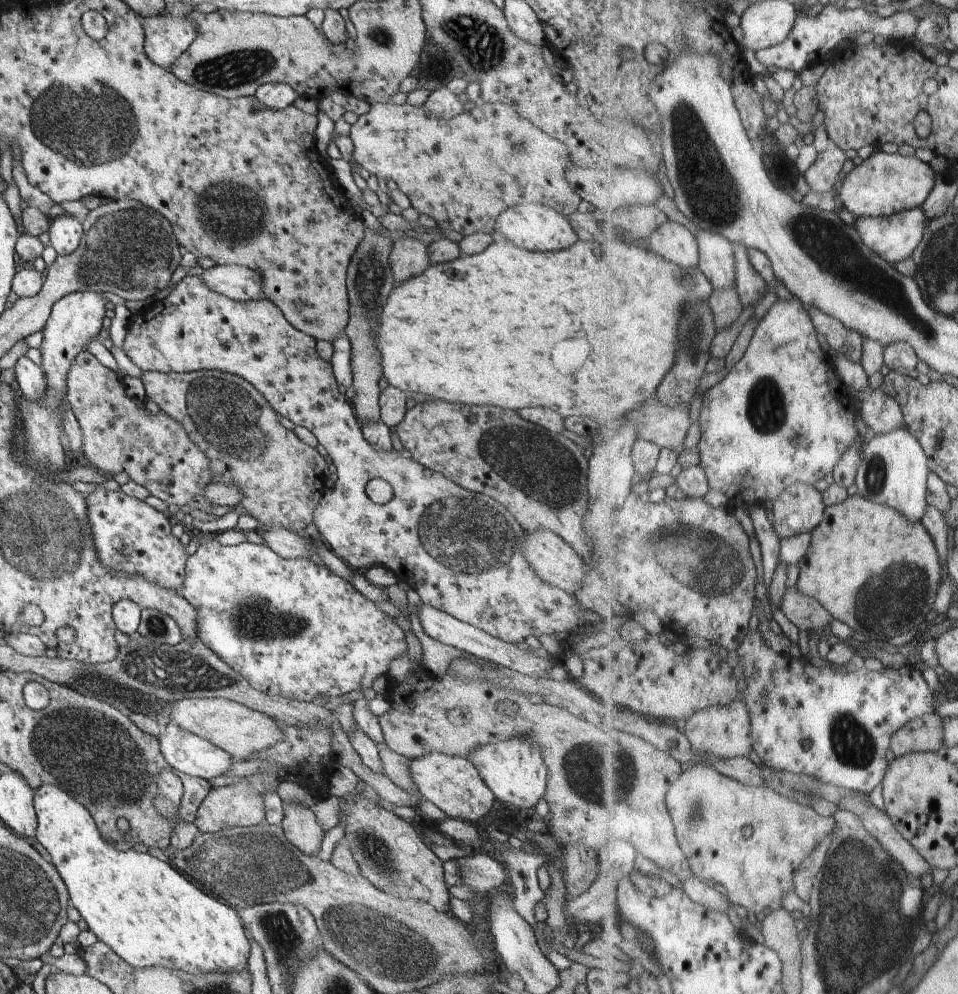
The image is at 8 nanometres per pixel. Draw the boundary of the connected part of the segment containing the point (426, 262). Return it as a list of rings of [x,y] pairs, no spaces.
[[[415,237],[395,241],[388,262],[395,286],[404,284],[414,276],[420,276],[431,265],[427,247]]]

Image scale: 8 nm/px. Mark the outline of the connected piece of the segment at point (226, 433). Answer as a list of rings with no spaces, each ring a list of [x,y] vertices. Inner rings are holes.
[[[146,370],[141,378],[146,401],[156,403],[160,411],[174,418],[188,438],[206,454],[214,482],[238,488],[244,496],[234,509],[245,508],[250,516],[264,526],[284,527],[292,532],[302,531],[313,522],[314,509],[324,493],[327,476],[326,460],[316,448],[308,446],[294,431],[286,429],[266,398],[244,378],[222,370],[200,370],[188,373],[161,373]]]

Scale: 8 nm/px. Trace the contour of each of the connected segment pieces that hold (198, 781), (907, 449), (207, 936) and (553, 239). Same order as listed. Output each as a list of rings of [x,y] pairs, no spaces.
[[[179,773],[179,777],[183,782],[183,795],[177,814],[178,821],[194,823],[196,812],[201,802],[208,796],[212,787],[208,780],[203,778],[193,777],[188,774]]]
[[[908,428],[896,430],[888,436],[877,435],[864,452],[864,461],[857,478],[860,494],[886,506],[894,506],[904,512],[904,516],[918,524],[924,522],[930,512],[929,480],[933,468],[929,463],[927,448]]]
[[[41,784],[33,793],[33,803],[38,824],[34,838],[48,850],[48,854],[52,858],[51,863],[66,885],[70,904],[81,914],[81,918],[84,919],[86,926],[88,926],[87,930],[90,930],[94,936],[97,936],[98,941],[107,944],[126,964],[129,964],[132,968],[139,969],[161,966],[172,970],[183,970],[188,972],[188,974],[192,974],[192,976],[196,976],[196,974],[220,974],[220,972],[244,972],[244,970],[249,968],[248,957],[251,949],[249,937],[245,932],[242,921],[239,920],[238,913],[231,905],[227,905],[225,901],[216,900],[210,894],[202,892],[198,886],[194,886],[190,880],[186,880],[178,872],[178,869],[174,868],[169,862],[162,862],[162,860],[150,856],[147,852],[135,852],[131,848],[128,848],[128,850],[118,850],[116,843],[108,842],[100,834],[96,822],[90,816],[90,812],[86,810],[86,807],[82,806],[77,800],[74,800],[70,794],[64,792],[64,789],[52,786],[52,784]]]
[[[536,203],[516,205],[507,208],[504,212],[500,212],[500,216],[496,218],[493,231],[498,232],[504,240],[516,244],[518,248],[529,251],[566,250],[578,240],[565,216],[558,214],[556,210],[552,210],[552,208],[544,206],[544,204]]]

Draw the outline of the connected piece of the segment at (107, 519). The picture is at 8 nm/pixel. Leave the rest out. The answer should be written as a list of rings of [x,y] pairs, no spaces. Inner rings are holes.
[[[98,485],[94,492],[85,494],[86,514],[90,522],[92,542],[102,566],[112,574],[142,576],[166,590],[179,592],[186,580],[188,553],[186,546],[172,534],[166,515],[154,509],[145,501],[120,491],[106,489]]]

